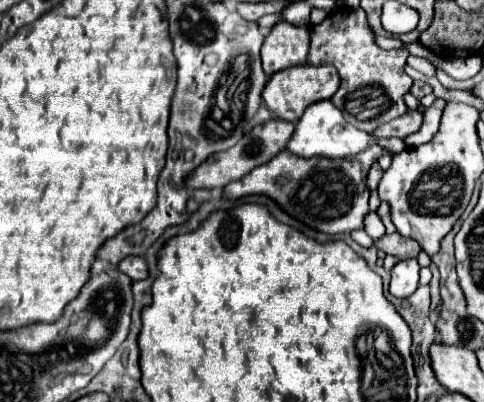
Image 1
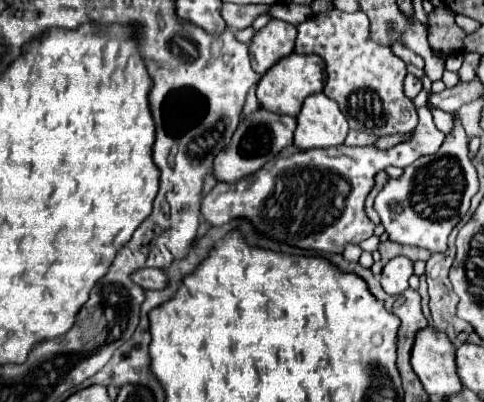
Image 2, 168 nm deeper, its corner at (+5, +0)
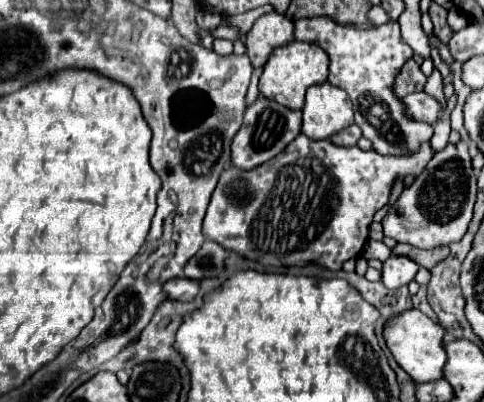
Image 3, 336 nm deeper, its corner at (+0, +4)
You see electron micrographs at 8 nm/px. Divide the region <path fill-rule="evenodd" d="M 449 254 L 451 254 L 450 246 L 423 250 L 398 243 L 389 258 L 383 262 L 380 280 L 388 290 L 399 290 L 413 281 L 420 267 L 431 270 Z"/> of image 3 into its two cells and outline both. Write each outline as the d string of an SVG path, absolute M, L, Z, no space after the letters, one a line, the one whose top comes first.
M398 243L392 250L392 254L409 257L420 267L431 270L439 261L448 257L451 254L451 250L450 246L439 246L430 250L423 250L408 244Z
M391 254L383 262L381 269L381 281L388 290L399 290L403 286L408 286L413 281L420 266L403 255Z

